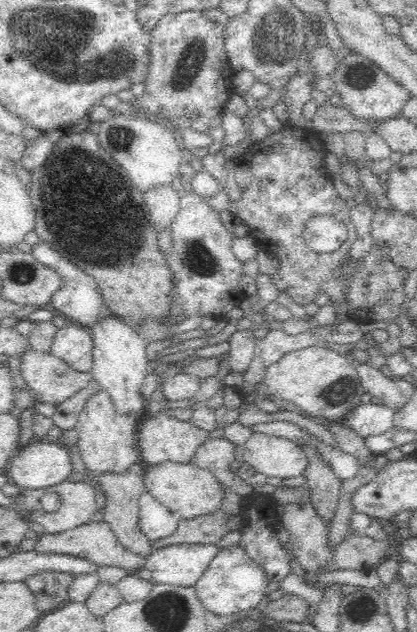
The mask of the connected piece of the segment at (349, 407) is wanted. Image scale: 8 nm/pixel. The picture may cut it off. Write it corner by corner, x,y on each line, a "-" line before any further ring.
322,345
305,347
283,355
266,368
263,383
272,395
294,403
301,414
317,421
345,421
350,412
361,404
360,396
365,393
352,357
340,355

